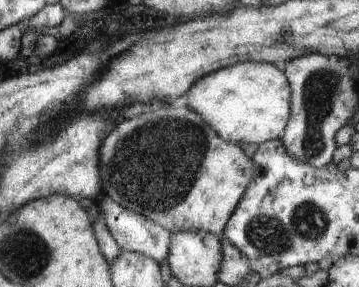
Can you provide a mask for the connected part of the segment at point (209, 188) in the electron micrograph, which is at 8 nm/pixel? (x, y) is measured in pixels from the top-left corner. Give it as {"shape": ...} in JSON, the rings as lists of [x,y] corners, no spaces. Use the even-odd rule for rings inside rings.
{"shape":[[[181,100],[145,110],[119,121],[105,142],[107,146],[99,148],[103,192],[171,234],[205,230],[221,235],[255,177],[255,163],[239,144],[219,138],[201,115],[185,108]]]}

